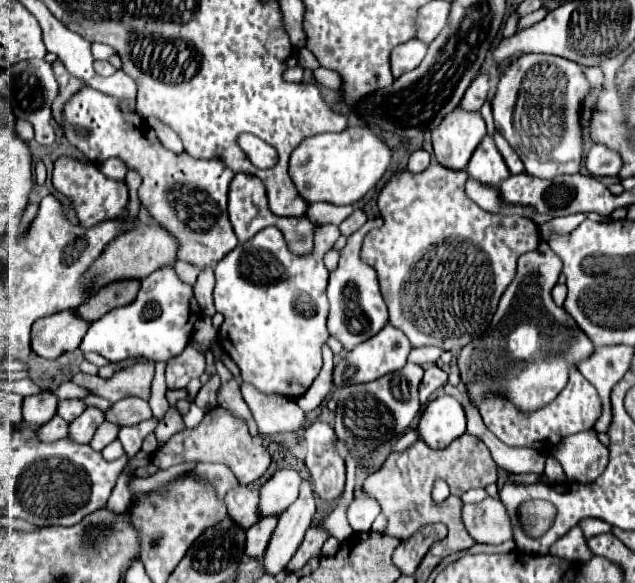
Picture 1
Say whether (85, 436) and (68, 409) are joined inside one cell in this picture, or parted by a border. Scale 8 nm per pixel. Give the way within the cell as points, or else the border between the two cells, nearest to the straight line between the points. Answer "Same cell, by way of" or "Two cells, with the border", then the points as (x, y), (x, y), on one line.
Two cells, with the border (69, 423), (72, 423), (76, 418), (78, 418), (78, 416), (80, 416), (80, 414), (82, 414), (82, 412), (84, 412), (84, 410), (87, 408)

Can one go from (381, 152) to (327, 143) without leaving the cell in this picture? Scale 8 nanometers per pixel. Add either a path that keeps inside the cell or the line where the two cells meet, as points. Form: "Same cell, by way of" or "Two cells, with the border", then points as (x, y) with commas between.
Same cell, by way of (365, 148)

